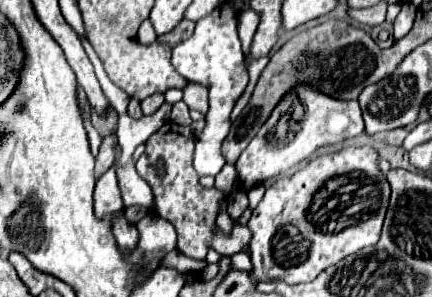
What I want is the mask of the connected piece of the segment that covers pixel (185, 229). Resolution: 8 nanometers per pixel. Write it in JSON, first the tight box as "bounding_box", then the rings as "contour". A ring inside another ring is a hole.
{"bounding_box":[136,121,252,259],"contour":[[[166,121],[148,141],[146,141],[146,151],[138,159],[136,169],[142,179],[146,179],[152,189],[160,189],[154,197],[154,211],[156,215],[168,219],[178,233],[178,251],[194,257],[194,259],[206,259],[208,249],[218,251],[220,255],[232,257],[240,253],[244,247],[250,245],[252,233],[248,231],[246,225],[240,225],[234,221],[234,229],[230,235],[222,233],[222,229],[216,225],[216,217],[220,213],[220,205],[224,201],[224,193],[218,191],[216,187],[202,187],[200,177],[192,167],[192,157],[194,157],[194,135],[190,127],[176,125],[172,121]],[[158,163],[164,165],[164,175],[158,175],[156,167]]]}

